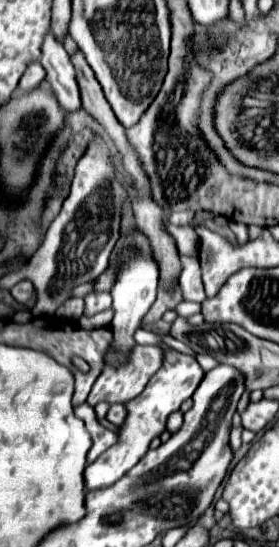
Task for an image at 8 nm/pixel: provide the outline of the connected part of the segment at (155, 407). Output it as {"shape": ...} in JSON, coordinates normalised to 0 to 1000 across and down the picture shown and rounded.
{"shape":[[[584,634],[584,642],[591,642],[584,667],[556,682],[556,689],[541,689],[541,704],[527,704],[527,711],[498,726],[484,726],[484,733],[448,737],[455,740],[455,770],[427,784],[427,814],[405,814],[376,828],[362,828],[348,843],[312,850],[312,857],[305,857],[312,898],[369,894],[369,890],[427,879],[513,835],[513,828],[534,821],[541,803],[570,799],[591,788],[599,762],[620,751],[642,751],[649,737],[663,729],[677,729],[699,718],[706,704],[720,700],[728,675],[713,671],[706,660],[692,660],[685,649],[656,649],[656,645],[599,638],[599,634]]]}

